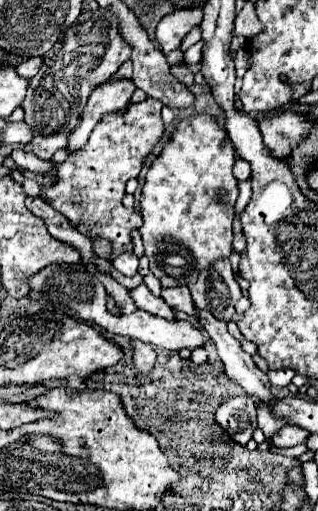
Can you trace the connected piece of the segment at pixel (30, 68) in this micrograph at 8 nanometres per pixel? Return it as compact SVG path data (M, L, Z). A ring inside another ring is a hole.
M31 57L31 59L25 59L17 69L19 69L19 75L31 79L39 71L41 65L43 65L43 57Z

